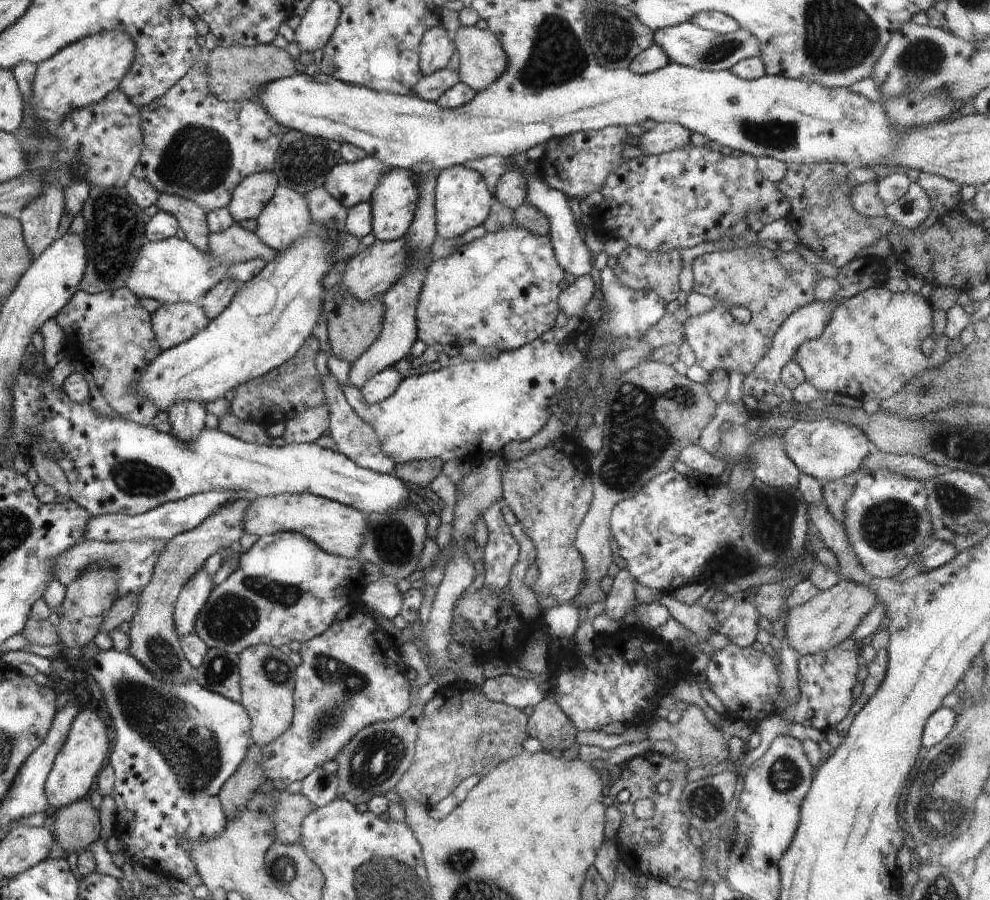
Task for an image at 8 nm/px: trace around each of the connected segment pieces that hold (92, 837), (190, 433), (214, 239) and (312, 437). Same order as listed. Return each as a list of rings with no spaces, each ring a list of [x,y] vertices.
[[[88,800],[74,802],[58,810],[52,828],[54,840],[65,854],[79,853],[100,837],[99,812]]]
[[[182,400],[172,404],[169,410],[170,433],[182,442],[196,440],[204,430],[206,405],[200,400]]]
[[[236,221],[222,232],[210,232],[208,248],[214,258],[224,264],[236,264],[256,258],[268,262],[278,258],[277,250],[266,246],[255,232],[244,229]]]
[[[326,402],[318,408],[307,408],[285,422],[284,442],[286,444],[314,443],[324,434],[324,430],[328,430],[329,422]]]

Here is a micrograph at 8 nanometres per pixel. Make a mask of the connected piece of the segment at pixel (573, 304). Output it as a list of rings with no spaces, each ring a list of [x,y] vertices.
[[[590,274],[578,277],[561,291],[558,304],[559,310],[568,318],[580,316],[594,296],[594,281]]]

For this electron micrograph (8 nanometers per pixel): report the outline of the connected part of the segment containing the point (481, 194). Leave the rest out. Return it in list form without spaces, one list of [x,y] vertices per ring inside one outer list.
[[[454,165],[439,171],[435,190],[436,232],[440,239],[464,235],[470,228],[483,224],[495,199],[484,178],[476,170],[464,165]]]

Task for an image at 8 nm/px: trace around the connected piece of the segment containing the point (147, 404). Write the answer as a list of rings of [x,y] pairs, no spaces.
[[[122,287],[96,294],[78,290],[55,318],[66,337],[80,335],[82,349],[89,356],[88,370],[108,406],[124,420],[142,426],[155,424],[159,412],[154,402],[136,394],[138,378],[163,351],[156,340],[151,316],[140,298],[128,287]]]

